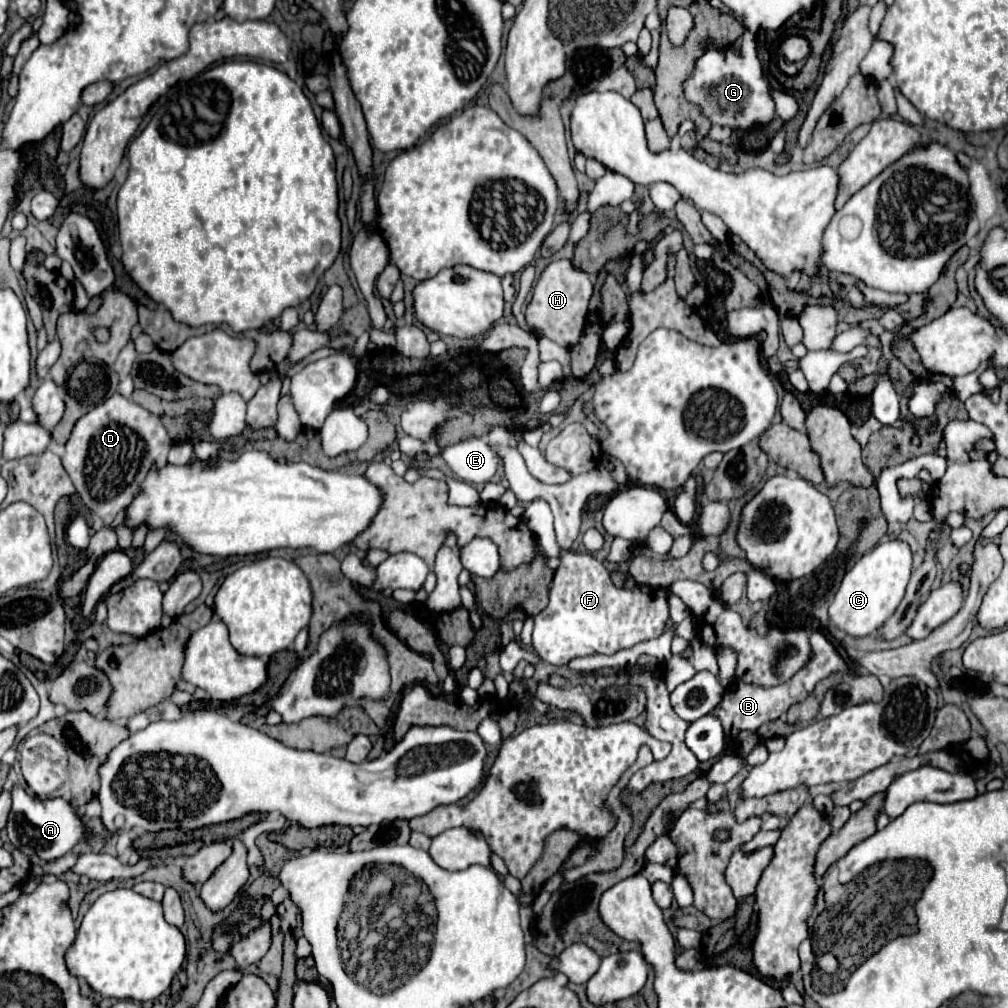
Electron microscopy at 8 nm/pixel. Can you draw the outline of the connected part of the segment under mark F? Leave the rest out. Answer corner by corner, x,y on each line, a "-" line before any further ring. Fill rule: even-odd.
569,548
561,550
559,560
561,564
555,570
555,578
549,590
549,604
543,612
535,616
535,628
533,628
533,648
543,662
553,666
565,666
573,658
581,658
581,656
615,654
639,642
659,638
663,632
667,632
669,594
665,588
639,586
639,584
635,588
617,588
611,582
611,572
605,568
603,562
599,562
591,554
571,552

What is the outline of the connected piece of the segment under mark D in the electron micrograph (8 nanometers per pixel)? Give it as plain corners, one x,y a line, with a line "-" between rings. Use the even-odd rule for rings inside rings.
113,394
109,400
105,400
81,420
77,420
69,442
65,444
63,468
71,476
83,504
89,506
89,510
93,510
103,520
105,528
97,530
91,536
91,544
87,548
89,562
69,580
63,582
63,598
79,594
85,588
89,576
93,574
97,558
117,548
117,534
111,528
111,522
141,492
141,482
147,478
149,470
167,466
167,454
171,446
173,442
171,438
167,442
167,430
161,418
153,416
145,408
119,394

